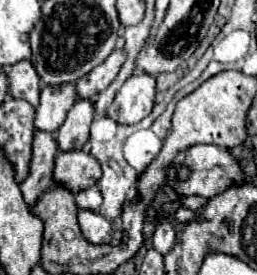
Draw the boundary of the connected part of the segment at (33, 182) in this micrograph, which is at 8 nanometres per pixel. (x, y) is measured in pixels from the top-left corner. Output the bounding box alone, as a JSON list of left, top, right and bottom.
[19,132,57,206]

